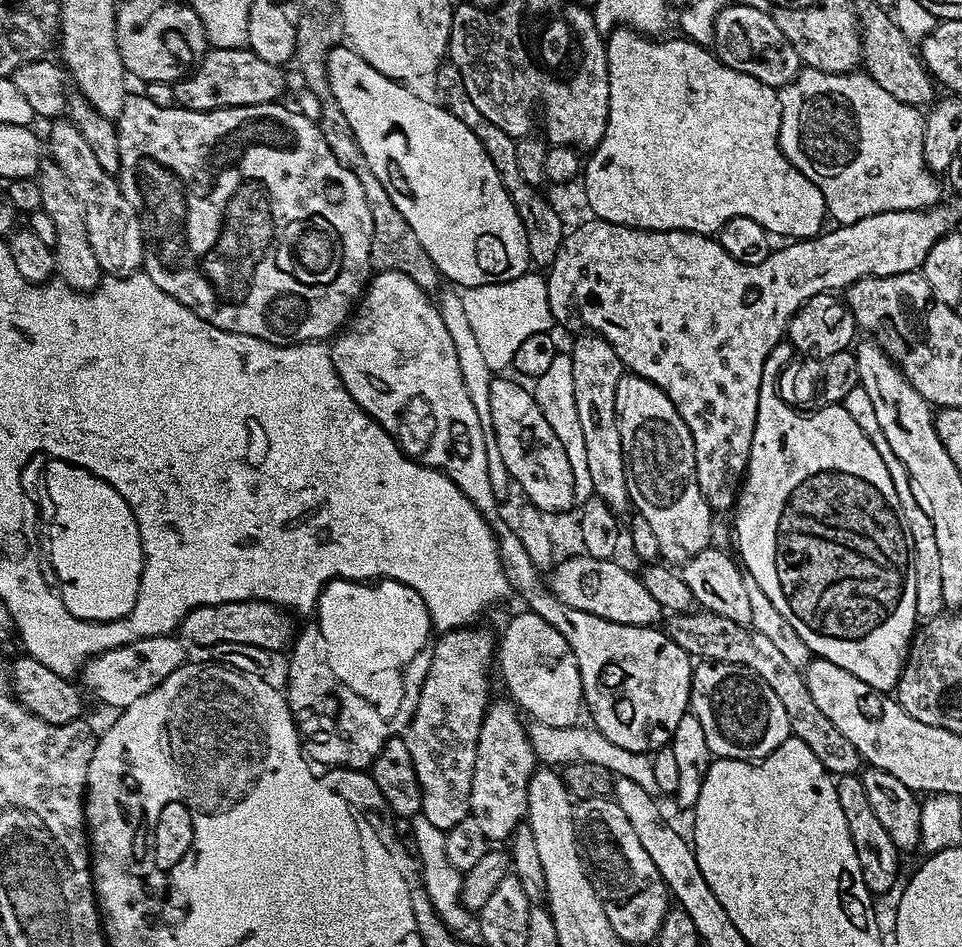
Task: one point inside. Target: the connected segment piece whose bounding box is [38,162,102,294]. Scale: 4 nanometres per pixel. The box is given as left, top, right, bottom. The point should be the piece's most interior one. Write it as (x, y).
(76, 266)

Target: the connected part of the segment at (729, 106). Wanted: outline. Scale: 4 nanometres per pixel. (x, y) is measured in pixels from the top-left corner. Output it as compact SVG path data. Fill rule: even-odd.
M620 26L615 29L607 37L608 46L608 73L610 74L610 114L606 122L606 134L602 138L602 142L591 153L592 156L587 157L586 163L582 168L582 181L584 180L584 196L588 199L588 204L592 207L591 215L597 220L605 220L611 224L625 224L631 228L645 228L646 230L658 230L659 232L669 232L670 230L682 230L683 232L703 232L705 234L719 233L720 227L726 222L730 222L732 218L754 218L754 222L758 222L773 237L788 236L793 241L808 240L812 236L819 236L825 227L824 220L828 216L828 207L824 201L822 190L818 188L816 183L810 178L806 178L806 174L802 174L795 168L791 162L784 157L784 151L780 148L780 93L777 89L770 85L764 85L758 78L752 77L750 74L741 71L739 67L731 68L728 64L723 64L716 56L708 53L709 49L702 44L696 44L693 40L687 38L679 38L680 40L656 40L660 38L649 38L647 35L641 34L627 26Z

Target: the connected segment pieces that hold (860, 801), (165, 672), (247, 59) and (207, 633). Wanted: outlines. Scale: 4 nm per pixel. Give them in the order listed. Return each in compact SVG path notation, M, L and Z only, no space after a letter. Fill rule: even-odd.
M859 775L841 776L836 780L838 802L842 802L842 814L846 814L846 826L850 826L850 838L858 854L858 866L862 866L862 878L873 897L884 896L896 884L896 875L900 872L901 853L894 846L886 826L878 822L878 814L870 808L870 798L866 798L864 781Z
M172 634L148 636L145 640L135 640L133 644L123 644L121 648L111 648L109 652L101 652L85 663L88 665L84 668L84 682L102 703L109 704L110 707L116 708L115 710L123 710L140 696L154 690L166 678L170 678L176 668L181 668L186 663L184 648L186 649L185 641Z
M216 46L204 55L200 65L189 76L176 81L175 103L195 112L209 112L234 106L258 106L281 99L284 76L281 65L258 58L247 46Z
M231 600L225 604L204 604L180 621L178 632L189 645L197 644L204 650L210 650L215 644L222 642L242 642L276 654L294 636L292 620L284 612L287 611L271 600Z

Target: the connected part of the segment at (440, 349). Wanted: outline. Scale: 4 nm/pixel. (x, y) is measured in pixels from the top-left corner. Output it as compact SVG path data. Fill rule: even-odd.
M376 272L369 279L350 319L331 341L330 351L334 370L338 378L342 378L342 386L346 386L350 398L358 402L361 410L377 420L382 430L395 436L397 444L411 460L416 460L425 468L437 468L450 477L454 486L458 486L458 490L470 498L485 520L491 522L507 587L512 587L528 603L525 605L531 611L546 618L546 622L550 622L550 626L554 626L554 630L558 630L558 634L570 642L582 678L586 712L592 715L591 723L595 728L623 750L652 754L665 747L671 741L674 730L678 730L678 722L682 722L690 708L693 657L682 650L682 646L675 644L667 631L660 629L659 632L656 626L610 622L589 612L574 610L553 596L545 583L543 586L540 582L537 577L540 575L539 569L530 554L526 554L519 531L504 520L496 520L500 512L496 509L498 501L494 490L490 490L490 470L486 470L482 425L478 423L474 402L470 402L466 382L462 382L462 369L458 367L454 341L442 322L442 314L433 297L422 291L414 278L406 278L406 274Z

